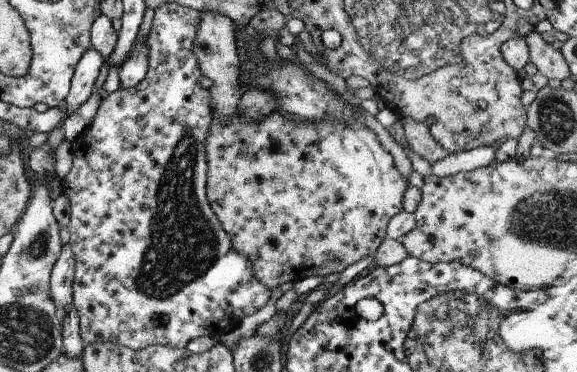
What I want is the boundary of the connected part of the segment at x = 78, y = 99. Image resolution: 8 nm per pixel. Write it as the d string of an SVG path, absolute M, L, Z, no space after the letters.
M89 47L83 52L75 64L69 91L61 103L66 109L64 119L74 113L99 85L104 73L103 65L104 59L96 49Z

